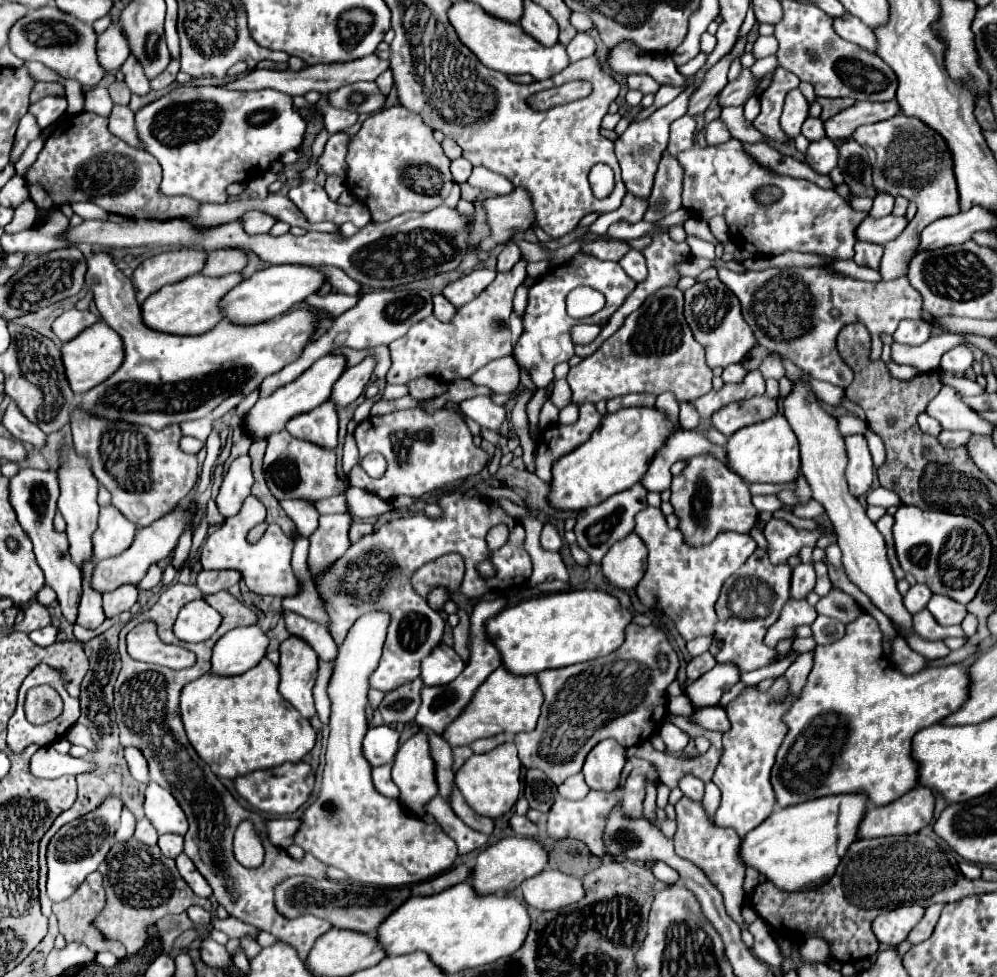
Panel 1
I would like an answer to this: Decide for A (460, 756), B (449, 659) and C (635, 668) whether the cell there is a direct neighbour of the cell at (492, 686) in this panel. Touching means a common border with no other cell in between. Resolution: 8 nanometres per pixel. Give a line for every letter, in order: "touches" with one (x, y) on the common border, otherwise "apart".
A: touches (460, 745)
B: apart
C: touches (540, 709)

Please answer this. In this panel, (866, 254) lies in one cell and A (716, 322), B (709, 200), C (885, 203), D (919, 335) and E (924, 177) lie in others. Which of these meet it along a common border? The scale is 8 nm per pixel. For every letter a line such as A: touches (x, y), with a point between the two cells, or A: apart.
A: apart
B: touches (854, 249)
C: apart
D: apart
E: touches (881, 258)

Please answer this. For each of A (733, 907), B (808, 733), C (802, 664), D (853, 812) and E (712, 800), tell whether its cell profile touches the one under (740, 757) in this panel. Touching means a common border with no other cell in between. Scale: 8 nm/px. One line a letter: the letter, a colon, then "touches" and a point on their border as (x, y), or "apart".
A: touches (730, 828)
B: touches (776, 752)
C: touches (787, 688)
D: touches (760, 823)
E: touches (720, 798)

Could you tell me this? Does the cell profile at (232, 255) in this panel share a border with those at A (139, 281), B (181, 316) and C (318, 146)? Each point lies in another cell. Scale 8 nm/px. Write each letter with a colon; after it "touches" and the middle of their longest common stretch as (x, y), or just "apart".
A: touches (205, 262)
B: touches (219, 276)
C: apart

